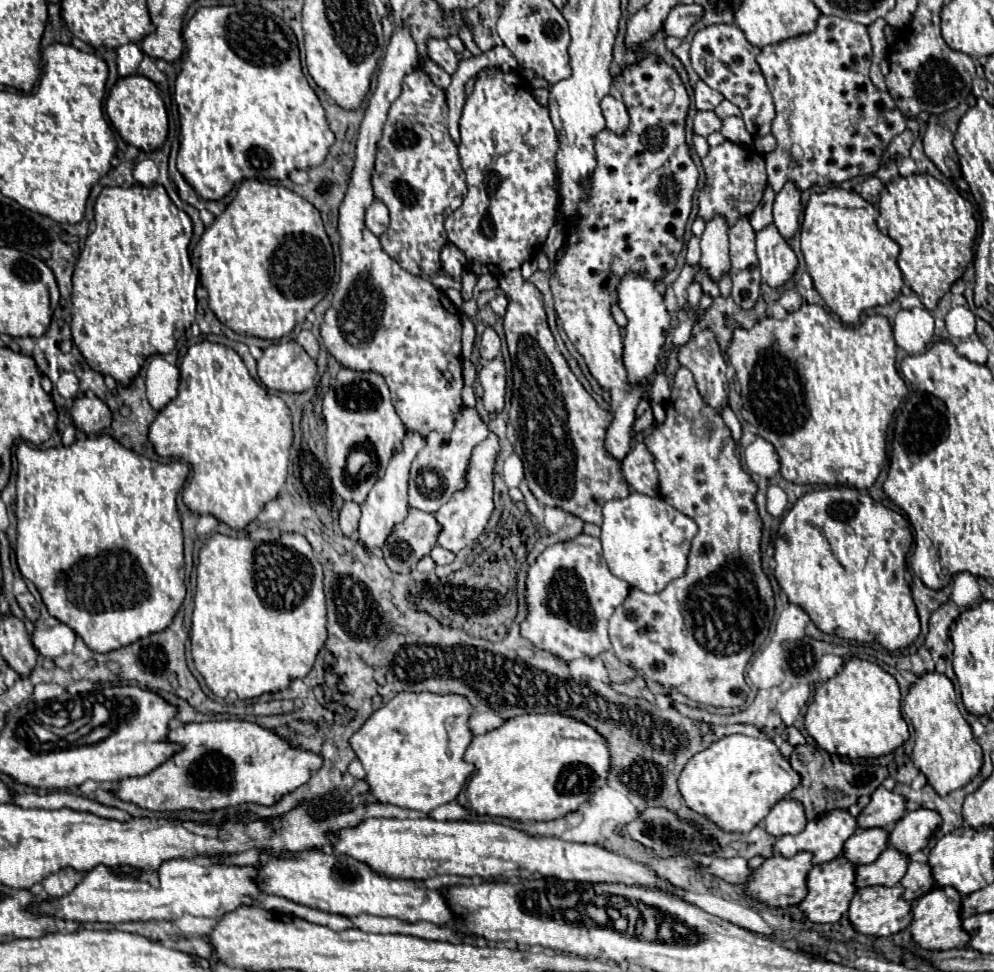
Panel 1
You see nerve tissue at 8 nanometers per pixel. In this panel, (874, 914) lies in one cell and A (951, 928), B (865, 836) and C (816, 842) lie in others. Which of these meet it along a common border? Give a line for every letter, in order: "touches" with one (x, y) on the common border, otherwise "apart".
A: touches (912, 914)
B: apart
C: apart

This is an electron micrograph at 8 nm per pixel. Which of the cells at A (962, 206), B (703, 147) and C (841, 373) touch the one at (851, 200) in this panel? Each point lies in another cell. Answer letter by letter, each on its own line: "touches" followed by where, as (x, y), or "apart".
A: touches (895, 241)
B: apart
C: touches (843, 320)

